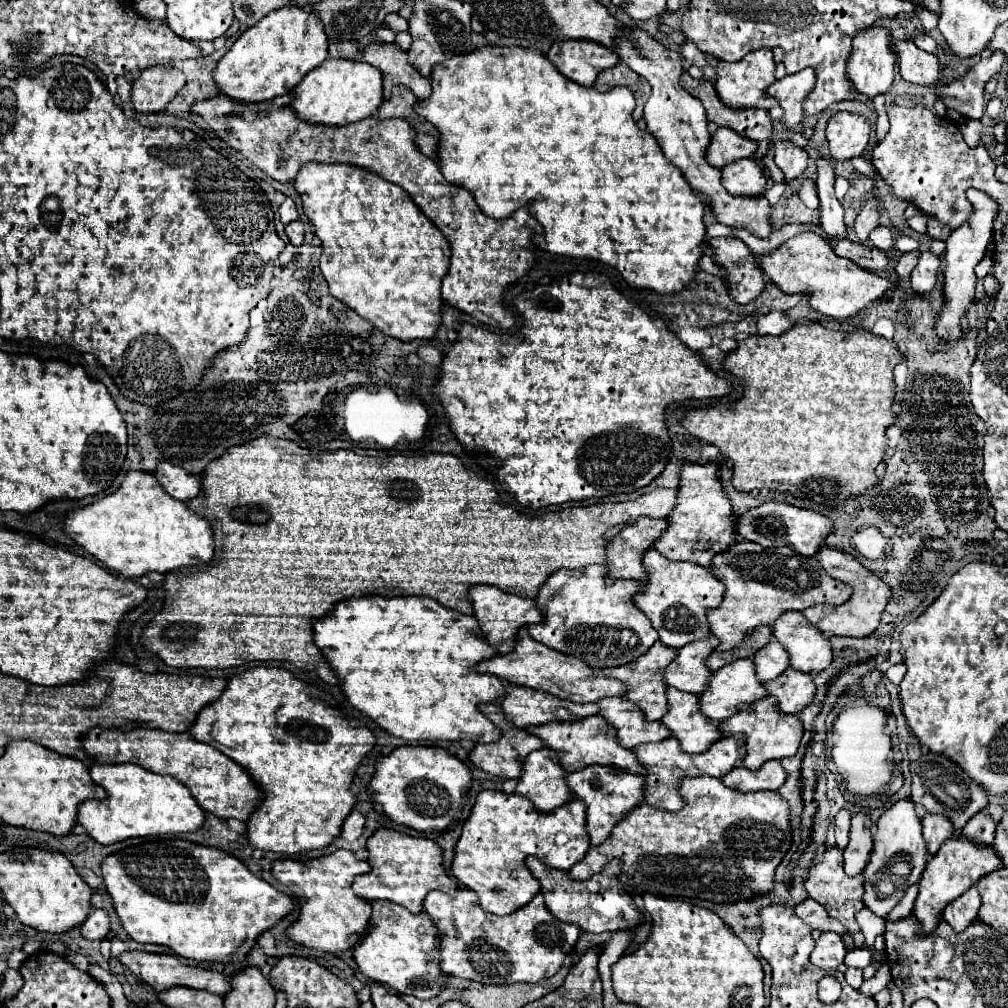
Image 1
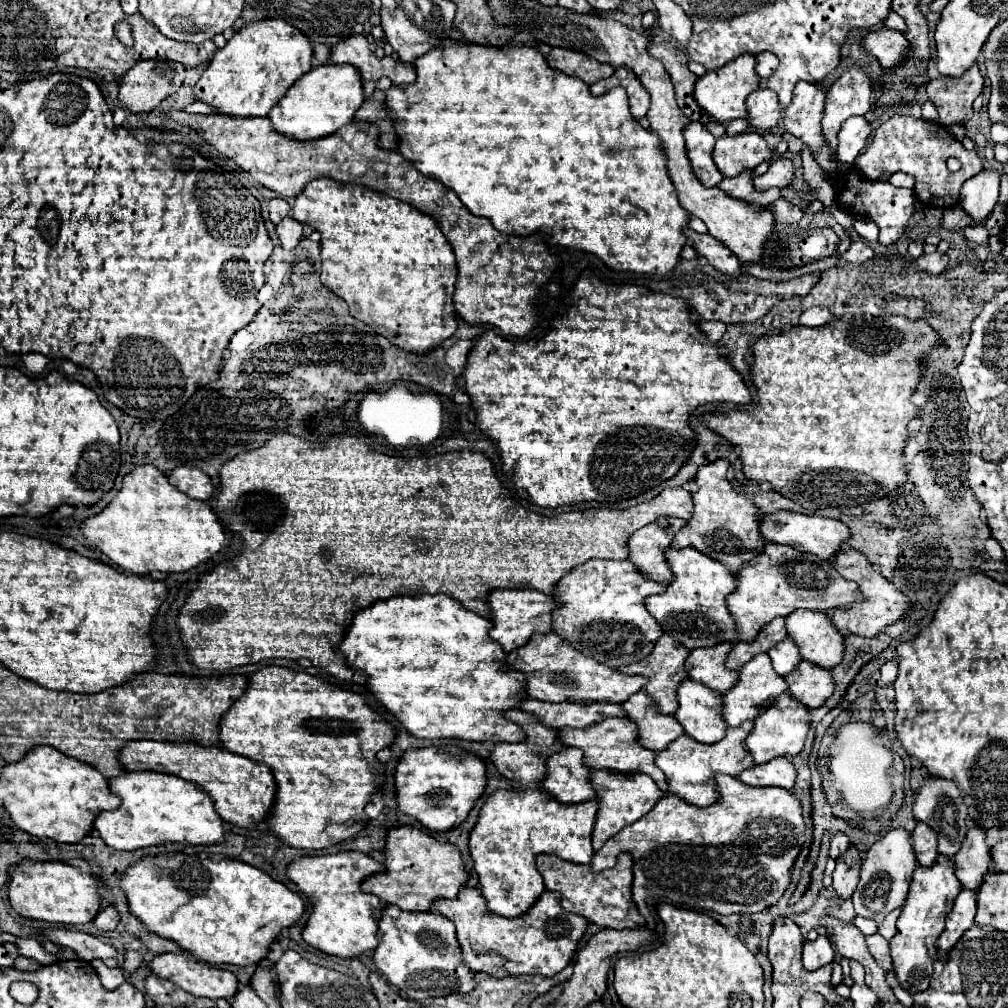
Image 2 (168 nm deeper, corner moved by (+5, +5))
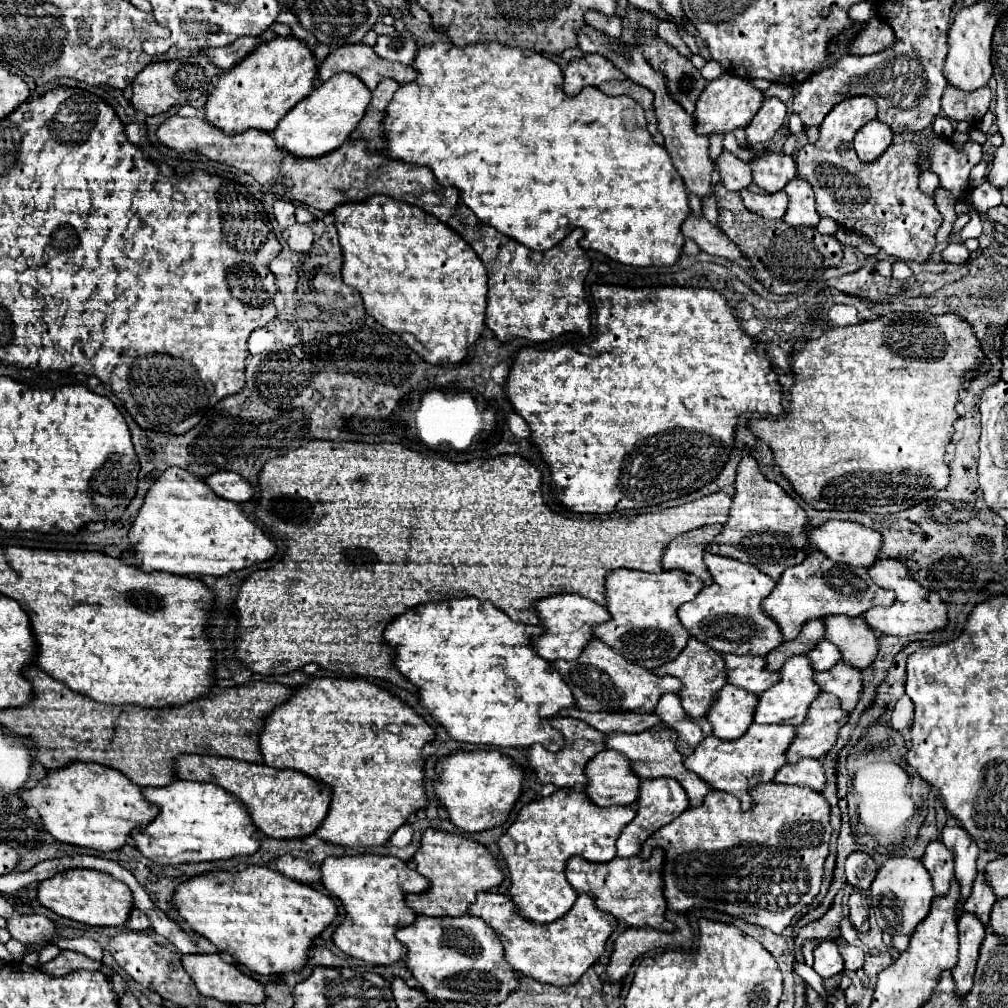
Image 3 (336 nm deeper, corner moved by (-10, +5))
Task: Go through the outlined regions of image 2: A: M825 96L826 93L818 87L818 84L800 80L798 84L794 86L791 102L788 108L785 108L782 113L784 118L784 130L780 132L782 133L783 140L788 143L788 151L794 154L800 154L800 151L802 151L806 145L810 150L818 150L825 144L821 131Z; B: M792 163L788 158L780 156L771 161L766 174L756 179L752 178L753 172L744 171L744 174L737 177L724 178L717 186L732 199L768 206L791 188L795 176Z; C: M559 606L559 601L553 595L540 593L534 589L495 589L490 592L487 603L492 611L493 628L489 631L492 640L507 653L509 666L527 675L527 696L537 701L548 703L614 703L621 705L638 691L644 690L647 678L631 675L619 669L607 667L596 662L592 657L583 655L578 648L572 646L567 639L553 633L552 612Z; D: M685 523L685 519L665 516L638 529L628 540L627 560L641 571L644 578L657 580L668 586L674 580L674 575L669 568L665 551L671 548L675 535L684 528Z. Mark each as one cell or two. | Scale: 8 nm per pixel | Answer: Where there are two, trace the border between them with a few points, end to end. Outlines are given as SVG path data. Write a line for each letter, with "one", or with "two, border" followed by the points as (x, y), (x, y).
A: two, border (784, 128), (796, 136), (804, 146)
B: two, border (754, 179), (752, 183), (757, 188), (776, 188), (783, 191)
C: two, border (552, 632), (550, 631), (545, 634), (537, 633), (523, 646), (519, 646), (507, 654)
D: one

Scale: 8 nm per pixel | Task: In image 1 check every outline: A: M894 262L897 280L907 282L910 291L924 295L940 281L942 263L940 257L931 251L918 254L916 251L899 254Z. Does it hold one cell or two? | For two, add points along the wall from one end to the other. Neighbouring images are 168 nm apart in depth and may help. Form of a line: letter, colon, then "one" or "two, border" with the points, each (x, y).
A: two, border (919, 254), (915, 265), (907, 277), (907, 281)

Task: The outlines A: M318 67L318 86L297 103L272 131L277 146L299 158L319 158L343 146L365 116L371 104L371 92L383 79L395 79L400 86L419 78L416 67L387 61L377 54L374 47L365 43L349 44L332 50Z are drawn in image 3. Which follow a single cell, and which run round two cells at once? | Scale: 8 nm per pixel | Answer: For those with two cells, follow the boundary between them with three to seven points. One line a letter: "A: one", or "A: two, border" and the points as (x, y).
A: two, border (319, 82), (338, 72), (347, 71), (352, 72), (371, 91)

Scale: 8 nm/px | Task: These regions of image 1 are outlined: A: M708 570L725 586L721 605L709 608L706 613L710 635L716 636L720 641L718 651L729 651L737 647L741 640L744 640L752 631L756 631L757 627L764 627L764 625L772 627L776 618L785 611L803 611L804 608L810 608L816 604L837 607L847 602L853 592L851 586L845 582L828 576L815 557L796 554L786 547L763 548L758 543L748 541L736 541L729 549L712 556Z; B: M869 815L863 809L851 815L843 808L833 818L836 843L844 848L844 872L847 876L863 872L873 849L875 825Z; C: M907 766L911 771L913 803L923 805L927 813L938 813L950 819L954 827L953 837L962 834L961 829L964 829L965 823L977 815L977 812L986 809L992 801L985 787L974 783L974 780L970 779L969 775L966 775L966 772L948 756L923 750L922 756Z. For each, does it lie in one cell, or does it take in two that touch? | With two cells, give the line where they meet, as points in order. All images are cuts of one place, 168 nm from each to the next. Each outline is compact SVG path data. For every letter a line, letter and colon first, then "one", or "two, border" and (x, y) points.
A: one
B: two, border (852, 815), (849, 821), (849, 831), (844, 849)
C: one

